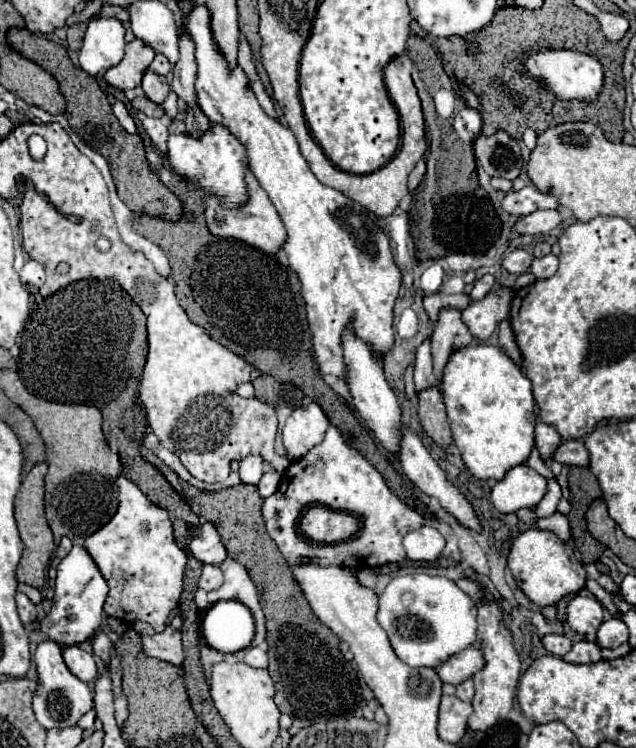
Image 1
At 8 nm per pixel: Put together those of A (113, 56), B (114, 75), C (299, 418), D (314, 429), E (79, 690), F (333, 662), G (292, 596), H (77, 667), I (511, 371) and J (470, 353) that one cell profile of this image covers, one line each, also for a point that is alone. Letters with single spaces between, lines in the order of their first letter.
A
B
C D
E
F G
H
I J

